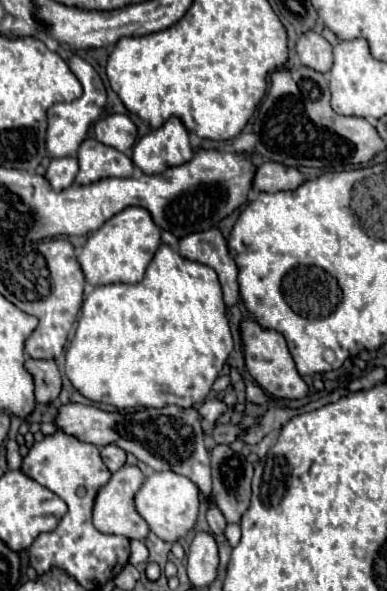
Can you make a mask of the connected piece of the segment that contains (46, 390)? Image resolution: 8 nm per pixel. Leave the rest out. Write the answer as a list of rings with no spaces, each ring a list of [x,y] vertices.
[[[28,358],[26,370],[32,374],[32,380],[34,380],[36,402],[48,404],[60,394],[60,372],[54,360]]]

